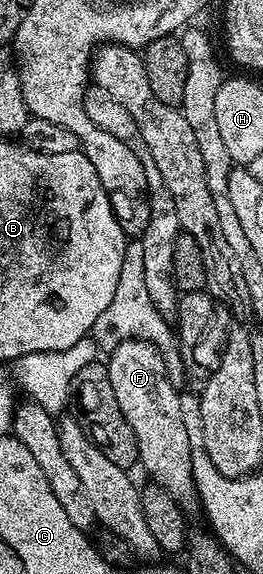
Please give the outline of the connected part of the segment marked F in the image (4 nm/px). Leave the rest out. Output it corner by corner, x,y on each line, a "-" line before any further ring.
132,338
113,349
107,365
115,400
119,400
119,409
127,416
131,432
135,432
140,469
145,469
153,477
150,479
163,487
182,510
198,509
197,485
193,479
194,450
183,420
181,394
167,376
164,356
151,343

